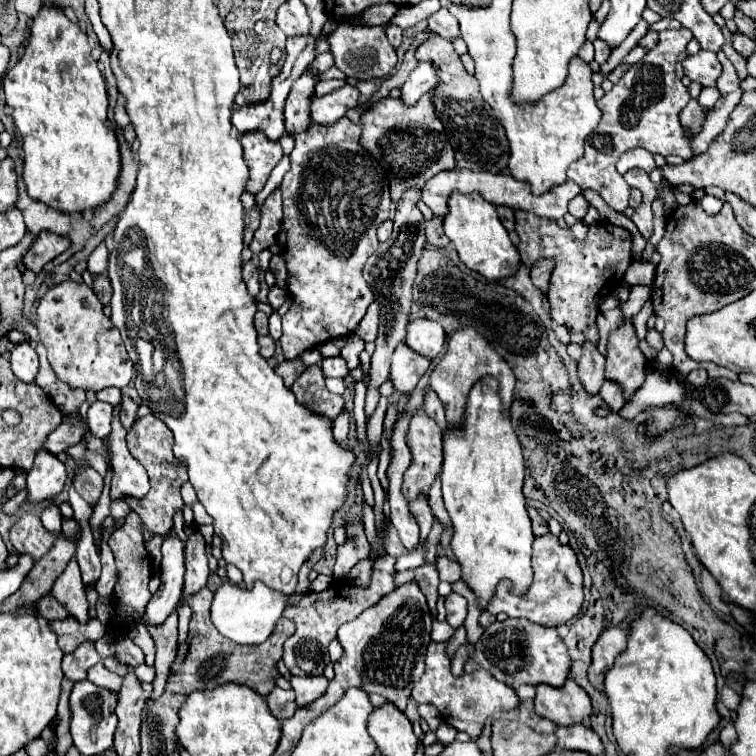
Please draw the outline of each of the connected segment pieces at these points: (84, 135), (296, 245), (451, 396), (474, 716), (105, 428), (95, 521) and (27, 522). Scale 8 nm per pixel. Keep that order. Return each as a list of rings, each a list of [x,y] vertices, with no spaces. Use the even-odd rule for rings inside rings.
[[[42,6],[32,20],[30,38],[24,56],[8,70],[2,82],[6,104],[12,108],[12,118],[20,130],[24,148],[24,184],[34,200],[46,202],[62,212],[82,212],[108,202],[120,174],[120,148],[114,132],[108,128],[108,96],[102,74],[92,58],[92,46],[78,22],[72,22],[64,10]]]
[[[348,118],[332,126],[310,124],[304,132],[294,136],[296,146],[290,154],[290,170],[282,180],[284,218],[278,234],[280,254],[286,260],[288,284],[286,290],[292,296],[290,310],[282,316],[282,350],[288,360],[296,358],[304,350],[312,350],[328,340],[352,334],[356,324],[364,318],[366,308],[374,302],[374,294],[362,278],[366,260],[378,250],[378,226],[390,214],[390,192],[384,170],[378,162],[358,144],[362,134],[360,124]]]
[[[464,326],[460,328],[450,340],[448,340],[448,350],[442,356],[442,360],[432,368],[430,372],[430,386],[434,388],[434,392],[438,394],[438,398],[442,400],[444,408],[446,408],[446,420],[448,426],[456,424],[462,420],[464,414],[464,404],[466,404],[466,396],[468,390],[474,386],[474,382],[478,382],[480,378],[484,378],[486,374],[494,376],[500,382],[500,396],[504,402],[504,408],[508,410],[508,406],[512,404],[512,390],[516,384],[514,372],[508,366],[508,362],[490,346],[490,342],[486,340],[486,336],[476,330],[474,326]]]
[[[448,642],[428,644],[426,672],[420,678],[420,682],[416,682],[412,698],[416,698],[416,702],[434,704],[438,708],[438,712],[442,714],[442,720],[446,724],[450,724],[458,732],[470,734],[470,738],[474,740],[480,734],[486,718],[494,718],[502,712],[516,708],[518,696],[510,686],[498,682],[488,672],[475,672],[479,670],[474,670],[469,674],[464,674],[464,676],[454,676],[450,670],[450,656],[446,654],[446,646],[448,646]]]
[[[94,402],[88,410],[88,428],[94,438],[104,440],[110,434],[110,422],[112,422],[112,406],[106,402]]]
[[[112,467],[107,469],[106,476],[104,477],[104,488],[102,494],[93,509],[93,513],[90,518],[91,528],[97,528],[101,525],[104,519],[110,515],[110,483],[112,480]]]
[[[22,514],[10,530],[10,542],[18,554],[30,554],[34,562],[38,562],[56,542],[60,534],[44,530],[40,518],[36,514]]]

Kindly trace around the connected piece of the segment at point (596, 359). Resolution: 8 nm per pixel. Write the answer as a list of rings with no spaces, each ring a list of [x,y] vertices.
[[[592,342],[582,344],[582,358],[578,360],[578,378],[590,394],[598,394],[604,382],[604,356]]]

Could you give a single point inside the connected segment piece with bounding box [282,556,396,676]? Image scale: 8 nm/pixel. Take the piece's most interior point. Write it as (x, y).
(318, 615)

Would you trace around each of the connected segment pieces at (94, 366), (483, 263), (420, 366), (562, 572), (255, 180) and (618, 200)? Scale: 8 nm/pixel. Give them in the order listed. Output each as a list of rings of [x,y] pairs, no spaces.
[[[66,280],[50,288],[36,308],[36,330],[48,350],[48,362],[62,382],[70,388],[100,392],[104,388],[124,388],[134,378],[134,362],[128,358],[120,332],[104,316],[102,302],[84,282]]]
[[[452,192],[452,198],[448,198],[448,214],[444,216],[444,234],[456,246],[460,260],[468,268],[486,276],[488,280],[506,278],[506,276],[514,274],[518,264],[520,264],[518,250],[510,242],[504,226],[500,224],[494,204],[486,202],[480,194],[456,194],[456,192]]]
[[[404,342],[396,346],[392,354],[392,366],[390,366],[390,380],[394,388],[400,394],[410,394],[422,374],[428,370],[430,360],[422,354],[416,354],[412,348],[408,348]]]
[[[552,534],[536,536],[532,544],[532,568],[533,582],[526,590],[526,594],[512,594],[512,586],[508,586],[508,582],[500,582],[496,594],[492,596],[492,602],[488,602],[488,612],[490,614],[506,612],[510,618],[522,616],[542,626],[556,626],[560,622],[568,622],[570,618],[574,618],[584,598],[582,570],[574,550],[570,546],[562,546],[558,538]]]
[[[260,130],[240,134],[238,140],[244,148],[244,160],[250,168],[250,178],[246,182],[246,192],[258,194],[264,188],[266,180],[270,178],[270,172],[284,158],[284,150],[282,150],[278,140],[270,140]]]
[[[686,28],[660,32],[656,48],[652,48],[640,62],[636,62],[620,78],[620,82],[598,100],[602,120],[598,128],[586,138],[584,156],[572,162],[566,172],[566,176],[574,180],[580,188],[596,190],[616,212],[624,212],[629,206],[630,186],[616,170],[616,163],[626,150],[640,146],[652,154],[678,154],[688,160],[696,154],[706,152],[710,146],[710,142],[704,142],[704,138],[700,136],[690,140],[678,122],[678,114],[688,104],[690,94],[680,78],[674,74],[674,66],[678,54],[686,50],[686,44],[690,40],[692,32]]]

